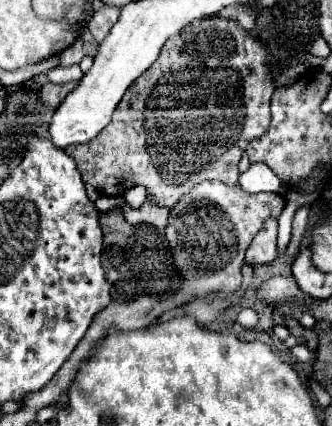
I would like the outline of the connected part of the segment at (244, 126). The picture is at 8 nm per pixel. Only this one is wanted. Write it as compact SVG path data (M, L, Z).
M204 18L204 20L192 22L190 26L186 26L186 28L182 30L182 34L172 36L172 38L164 44L164 48L162 48L158 60L126 90L126 96L120 100L118 108L114 110L114 116L112 116L110 124L108 124L96 138L88 140L88 142L84 142L84 144L78 144L78 146L66 146L64 152L66 152L70 158L76 160L78 170L82 172L82 180L84 180L86 184L92 184L92 186L94 186L100 194L104 194L104 196L122 196L128 188L132 188L132 186L136 186L136 184L142 184L142 186L148 190L148 194L150 194L152 198L158 198L158 202L160 202L162 206L172 208L184 194L188 194L196 184L200 184L200 182L204 182L204 180L220 180L220 182L224 182L224 184L228 184L228 186L236 186L236 184L238 184L238 162L240 162L240 158L242 158L246 146L248 146L254 138L262 136L262 134L268 130L268 126L270 126L270 98L272 98L272 92L274 92L274 84L272 84L272 78L270 78L268 56L270 56L270 54L268 54L268 48L266 48L260 40L252 38L252 36L250 36L238 22L234 22L234 20Z

